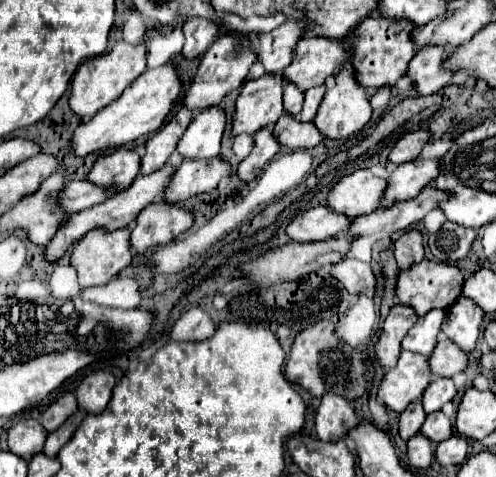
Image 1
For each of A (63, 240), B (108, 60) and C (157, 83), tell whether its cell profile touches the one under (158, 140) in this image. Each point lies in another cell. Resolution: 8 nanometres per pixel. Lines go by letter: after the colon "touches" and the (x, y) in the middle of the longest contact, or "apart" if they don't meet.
A: touches (151, 172)
B: apart
C: touches (158, 129)

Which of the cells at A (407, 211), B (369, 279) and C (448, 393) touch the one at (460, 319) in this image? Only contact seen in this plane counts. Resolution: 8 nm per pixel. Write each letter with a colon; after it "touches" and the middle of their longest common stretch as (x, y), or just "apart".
A: apart
B: apart
C: apart

